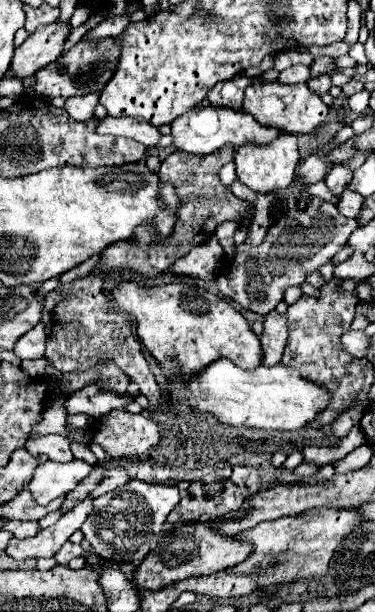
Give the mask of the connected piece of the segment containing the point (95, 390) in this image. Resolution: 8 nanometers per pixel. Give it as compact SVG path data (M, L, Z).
M87 385L87 387L67 395L63 401L67 415L89 413L95 419L113 411L113 409L121 409L127 403L129 403L127 397L117 395L113 391L107 391L107 389L99 389L97 385Z

